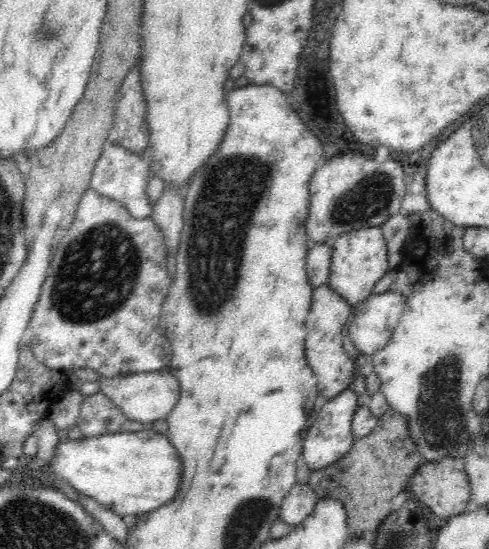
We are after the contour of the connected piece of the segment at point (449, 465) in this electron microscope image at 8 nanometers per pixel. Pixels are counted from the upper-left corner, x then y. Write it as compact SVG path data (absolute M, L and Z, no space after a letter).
M447 457L438 461L426 461L410 478L409 489L413 498L423 502L443 522L465 513L470 498L470 480L464 467L464 459Z

